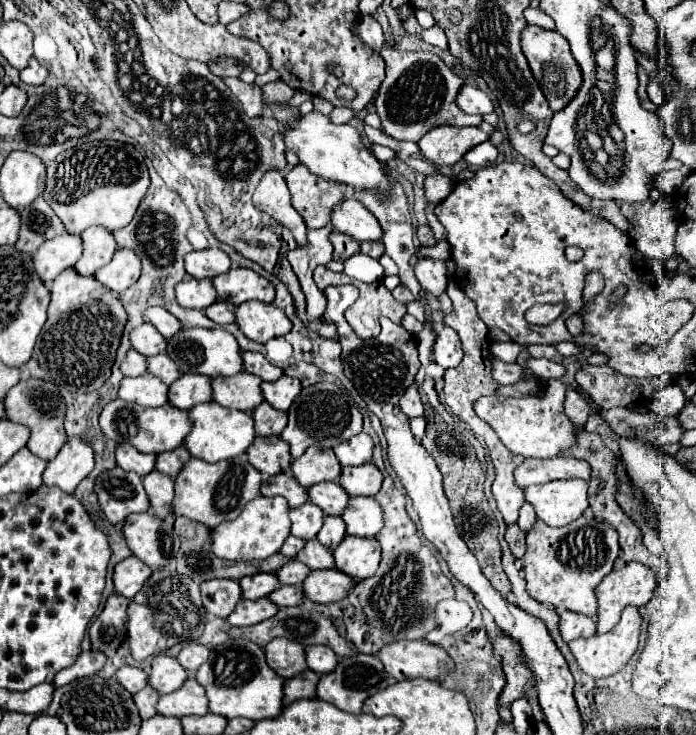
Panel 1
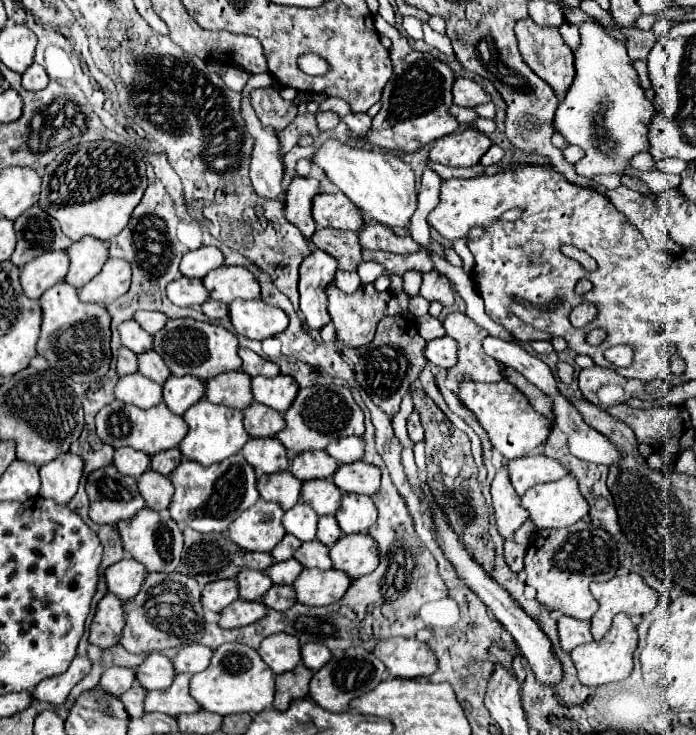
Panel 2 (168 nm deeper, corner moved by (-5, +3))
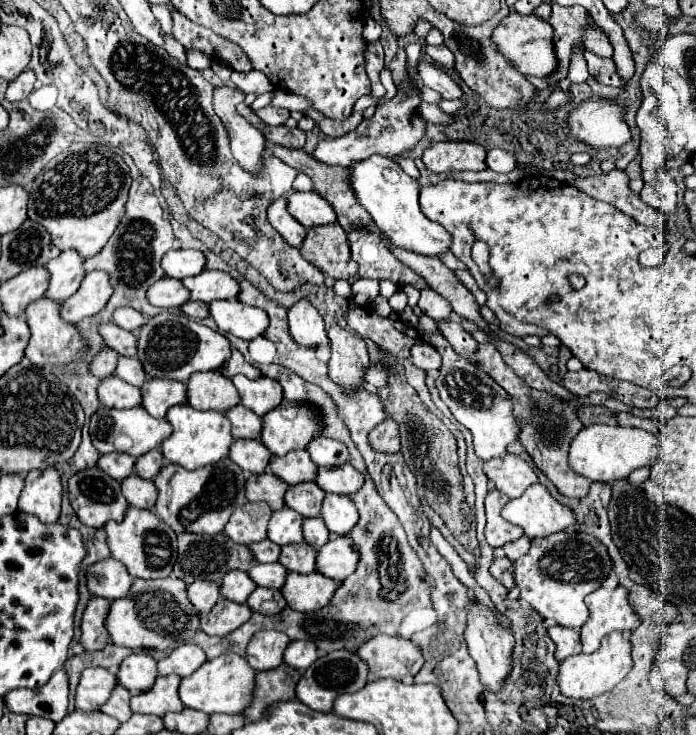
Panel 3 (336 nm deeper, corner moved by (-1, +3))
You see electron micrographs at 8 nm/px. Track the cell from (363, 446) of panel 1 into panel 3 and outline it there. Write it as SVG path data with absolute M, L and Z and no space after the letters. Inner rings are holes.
M314 437L314 441L306 445L306 451L318 467L338 467L348 461L346 445L328 437Z

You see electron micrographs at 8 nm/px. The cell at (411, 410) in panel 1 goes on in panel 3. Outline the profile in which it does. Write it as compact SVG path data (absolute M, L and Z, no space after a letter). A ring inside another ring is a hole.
M384 419L380 425L376 425L370 435L370 447L380 453L398 453L400 451L400 433L394 421Z

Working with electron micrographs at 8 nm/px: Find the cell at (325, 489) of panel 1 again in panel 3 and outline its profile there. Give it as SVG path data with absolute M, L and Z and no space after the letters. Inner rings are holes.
M308 481L308 483L292 485L286 491L284 503L286 507L298 511L302 517L318 517L322 499L324 499L324 491L314 481Z

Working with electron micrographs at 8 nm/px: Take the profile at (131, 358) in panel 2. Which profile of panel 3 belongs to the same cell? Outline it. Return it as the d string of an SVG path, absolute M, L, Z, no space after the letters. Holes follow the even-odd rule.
M104 347L98 355L94 355L94 359L90 363L90 373L96 375L98 379L106 379L114 373L116 361L118 361L118 353L114 349Z

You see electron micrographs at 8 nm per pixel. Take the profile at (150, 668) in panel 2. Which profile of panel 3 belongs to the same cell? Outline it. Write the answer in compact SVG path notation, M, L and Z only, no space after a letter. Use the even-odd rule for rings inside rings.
M132 653L128 655L116 673L118 683L126 687L132 695L148 691L152 687L152 681L156 681L156 661L148 653Z

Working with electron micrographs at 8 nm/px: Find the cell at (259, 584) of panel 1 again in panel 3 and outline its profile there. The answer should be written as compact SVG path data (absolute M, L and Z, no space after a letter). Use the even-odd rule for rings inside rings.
M230 571L220 583L220 595L234 603L244 603L254 589L254 581L244 571Z

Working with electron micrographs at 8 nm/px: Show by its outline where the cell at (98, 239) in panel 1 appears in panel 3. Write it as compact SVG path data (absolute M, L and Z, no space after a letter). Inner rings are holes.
M62 251L56 259L52 259L46 265L50 273L50 281L44 297L62 303L70 295L74 295L76 289L80 287L80 281L84 279L82 265L84 261L80 261L80 257L76 257L76 253L72 251Z

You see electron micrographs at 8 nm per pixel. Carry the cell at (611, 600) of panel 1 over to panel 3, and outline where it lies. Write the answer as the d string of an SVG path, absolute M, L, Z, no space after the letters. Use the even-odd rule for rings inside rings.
M600 587L590 593L584 603L590 617L580 629L582 653L594 653L600 647L600 639L612 631L634 631L640 625L638 615L628 603L628 591L624 587Z

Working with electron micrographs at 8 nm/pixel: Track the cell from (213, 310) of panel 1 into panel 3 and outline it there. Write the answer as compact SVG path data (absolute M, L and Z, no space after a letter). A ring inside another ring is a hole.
M186 301L180 311L192 319L204 319L208 317L208 305L202 303L202 301Z

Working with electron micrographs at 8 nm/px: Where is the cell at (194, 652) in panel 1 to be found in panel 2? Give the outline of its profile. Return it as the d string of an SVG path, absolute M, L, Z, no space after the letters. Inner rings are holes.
M192 643L186 645L184 649L180 649L180 653L172 659L176 673L198 673L204 671L206 665L210 665L212 659L212 649L200 643Z

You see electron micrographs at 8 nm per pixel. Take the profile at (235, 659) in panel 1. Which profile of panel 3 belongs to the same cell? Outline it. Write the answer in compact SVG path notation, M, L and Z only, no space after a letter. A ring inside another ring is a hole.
M236 653L220 655L212 661L206 661L202 667L198 667L192 675L184 677L180 683L180 699L186 707L204 711L208 715L212 713L242 713L250 705L252 697L252 685L254 685L256 671L248 665L248 661Z

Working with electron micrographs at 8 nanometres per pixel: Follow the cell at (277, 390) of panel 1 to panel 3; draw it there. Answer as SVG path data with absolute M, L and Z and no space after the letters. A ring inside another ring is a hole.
M236 375L232 377L232 383L240 393L240 403L254 411L258 417L264 417L268 411L282 403L282 387L270 377L258 377L252 381L244 375Z

